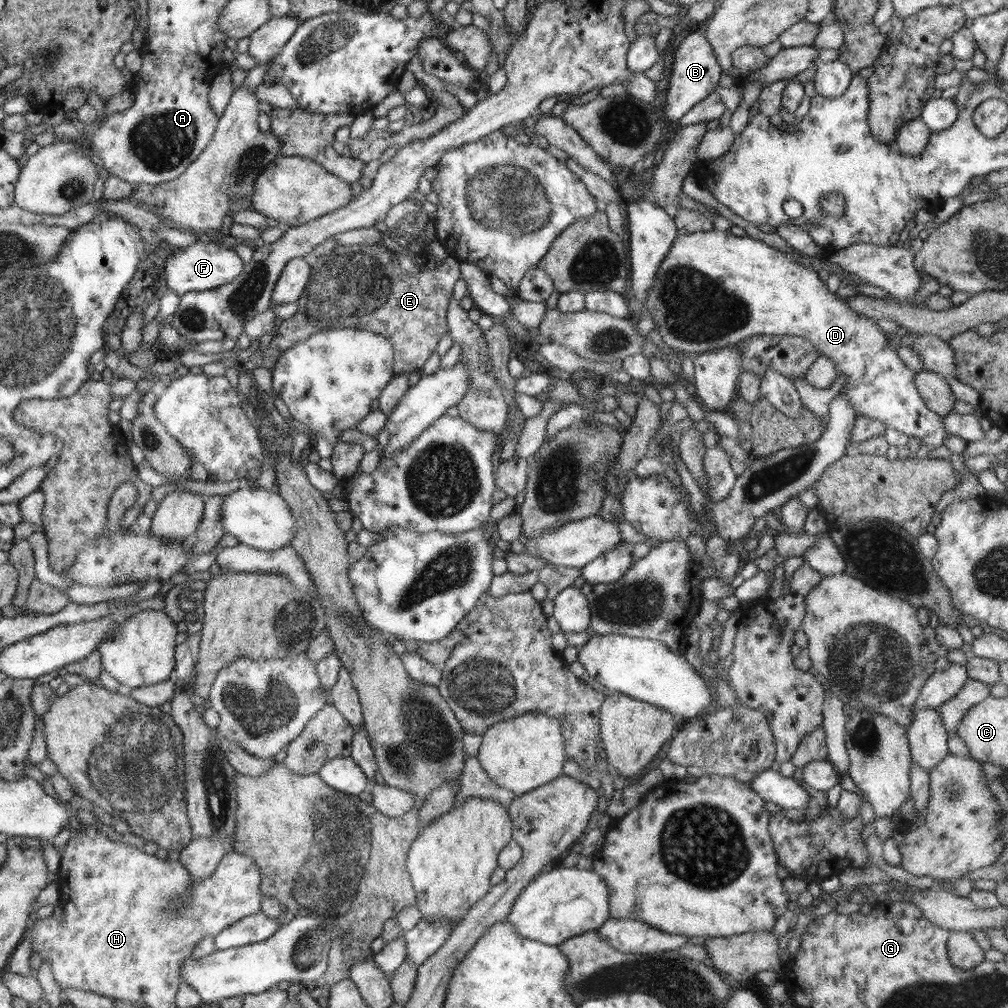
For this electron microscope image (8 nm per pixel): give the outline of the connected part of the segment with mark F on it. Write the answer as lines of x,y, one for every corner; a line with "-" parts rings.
198,240
196,243
184,248
176,248
176,252
166,260
164,264
164,275
166,284
178,295
188,292
217,289
218,286
232,282
238,278
244,270
244,261
235,250
222,247
214,241
204,242

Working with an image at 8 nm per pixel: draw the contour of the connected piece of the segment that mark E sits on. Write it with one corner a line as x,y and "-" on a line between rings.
338,245
334,248
334,266
332,266
332,252
326,256
318,256
312,264
312,274
304,292
295,302
298,310
292,318
282,320
278,324
278,330
269,346
262,350
240,349
236,352
236,358
228,365
236,368
238,375
241,371
248,372
255,366
274,371
278,360
286,350
292,349
294,344
310,338
316,332
326,329
360,328
372,330
376,334
390,340
393,346
393,372
402,374
404,372
419,371
426,361
436,351
440,338
449,332
446,314
450,298
453,298
453,288
461,278
459,261
454,256
447,257
442,263
432,264
425,270
416,270
414,273
404,273
396,253
384,245

